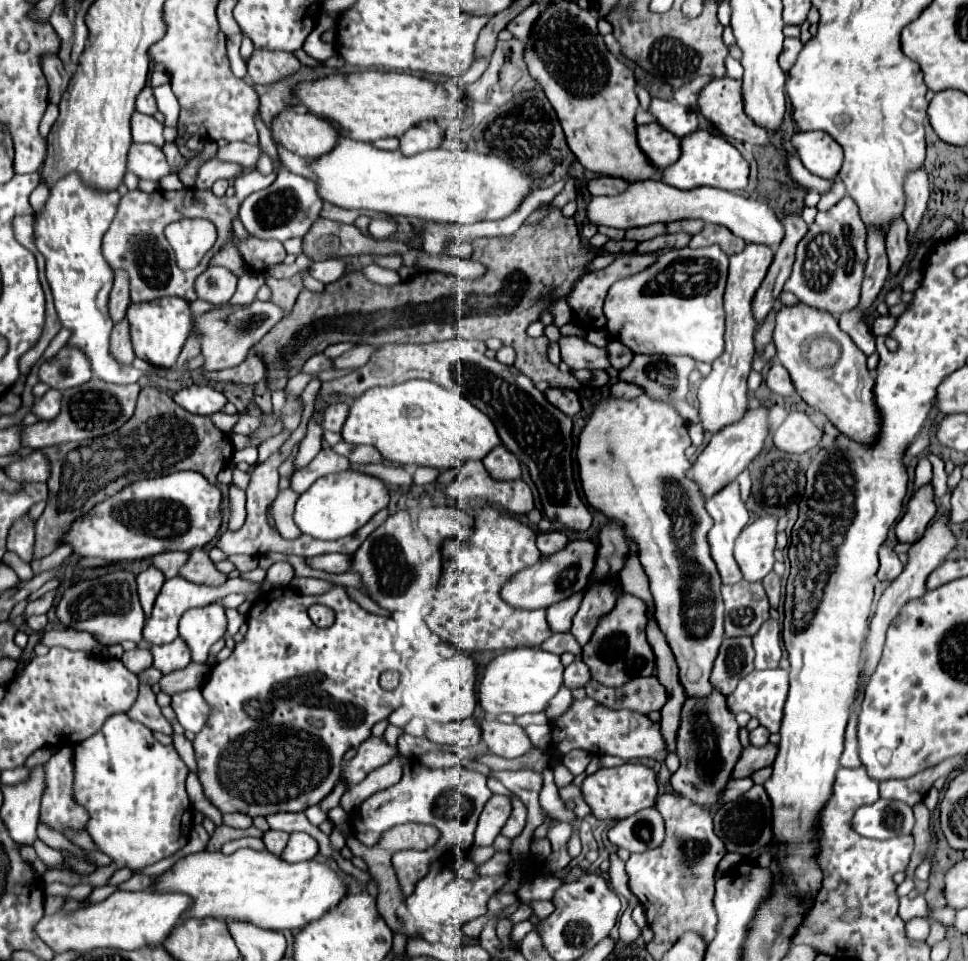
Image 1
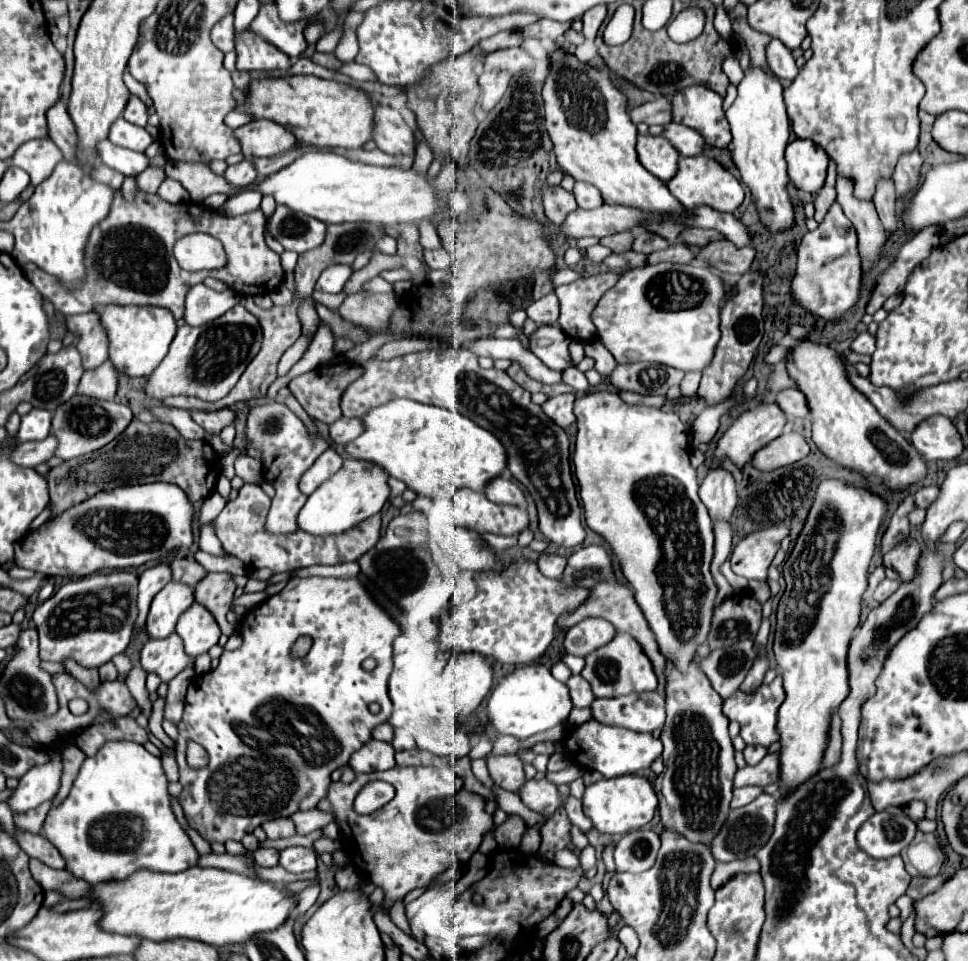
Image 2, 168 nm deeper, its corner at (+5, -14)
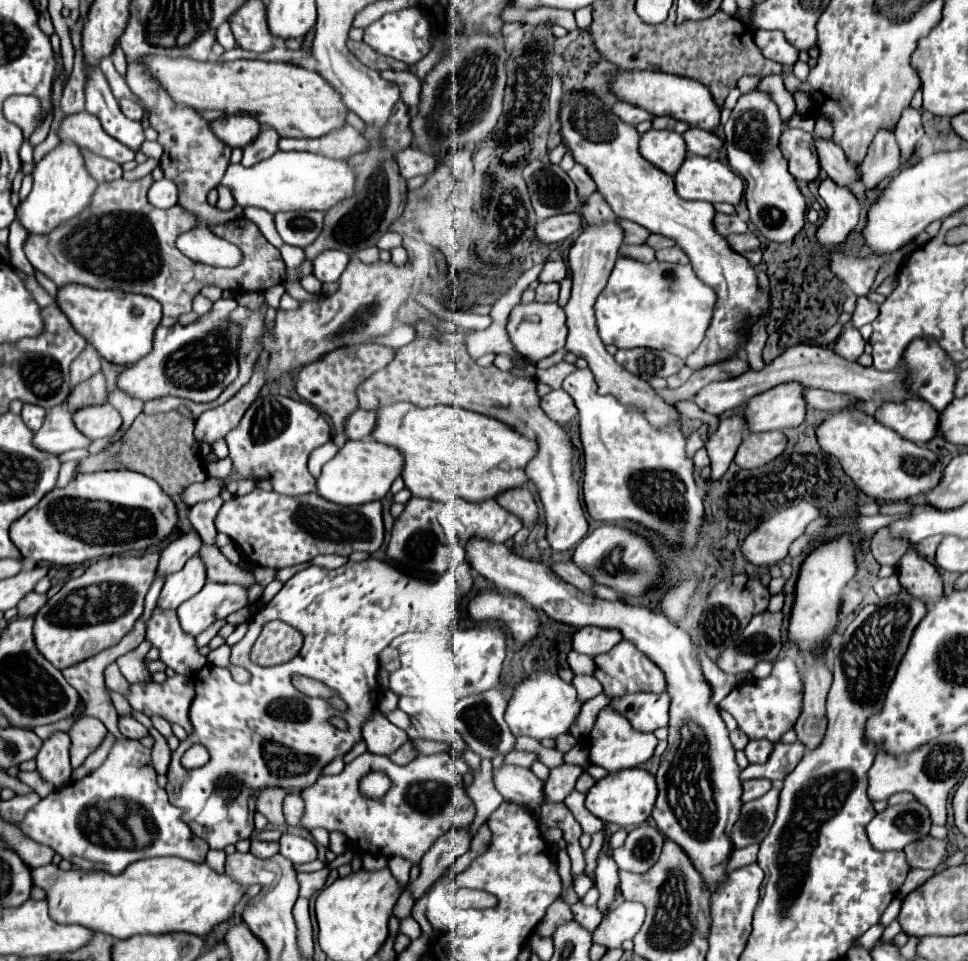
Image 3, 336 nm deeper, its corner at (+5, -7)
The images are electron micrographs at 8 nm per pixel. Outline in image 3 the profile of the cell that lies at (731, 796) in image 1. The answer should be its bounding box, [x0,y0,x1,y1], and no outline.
[742,778,772,802]

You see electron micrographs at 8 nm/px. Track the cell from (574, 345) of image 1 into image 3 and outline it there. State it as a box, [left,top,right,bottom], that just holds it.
[506,300,566,362]

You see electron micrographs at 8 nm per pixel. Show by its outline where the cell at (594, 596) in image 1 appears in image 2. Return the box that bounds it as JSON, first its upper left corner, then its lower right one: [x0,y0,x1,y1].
[564,617,616,657]

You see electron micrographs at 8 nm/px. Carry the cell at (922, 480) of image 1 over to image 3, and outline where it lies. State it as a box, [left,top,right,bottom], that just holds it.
[870,528,910,568]

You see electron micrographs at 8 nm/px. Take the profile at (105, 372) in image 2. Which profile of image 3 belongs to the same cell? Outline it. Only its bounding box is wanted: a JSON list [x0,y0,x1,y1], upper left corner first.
[66,372,106,414]

